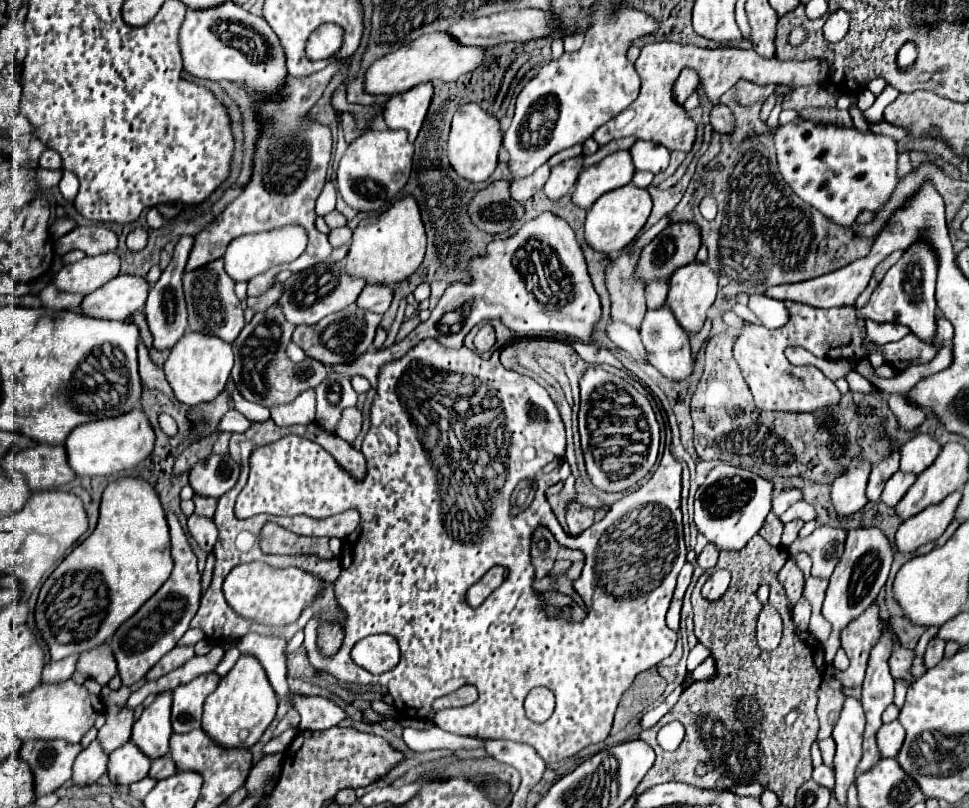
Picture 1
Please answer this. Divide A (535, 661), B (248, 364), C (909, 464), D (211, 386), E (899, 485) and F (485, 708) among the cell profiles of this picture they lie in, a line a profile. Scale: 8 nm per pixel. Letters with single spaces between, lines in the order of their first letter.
A F
B
C
D
E

